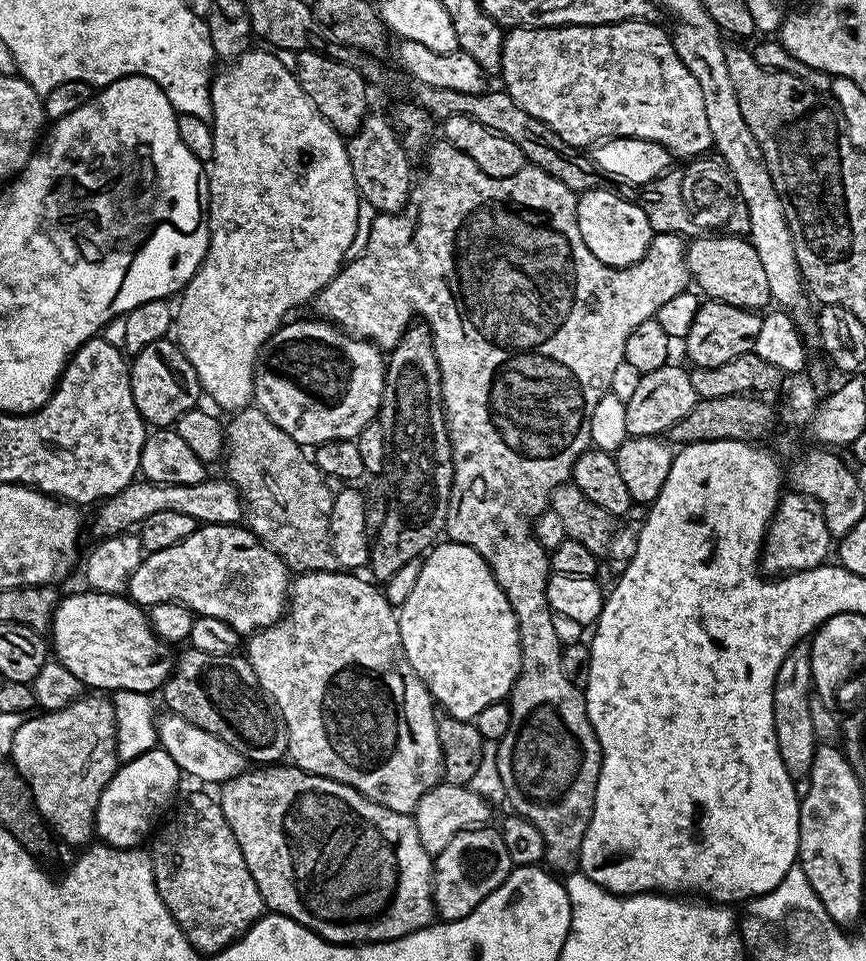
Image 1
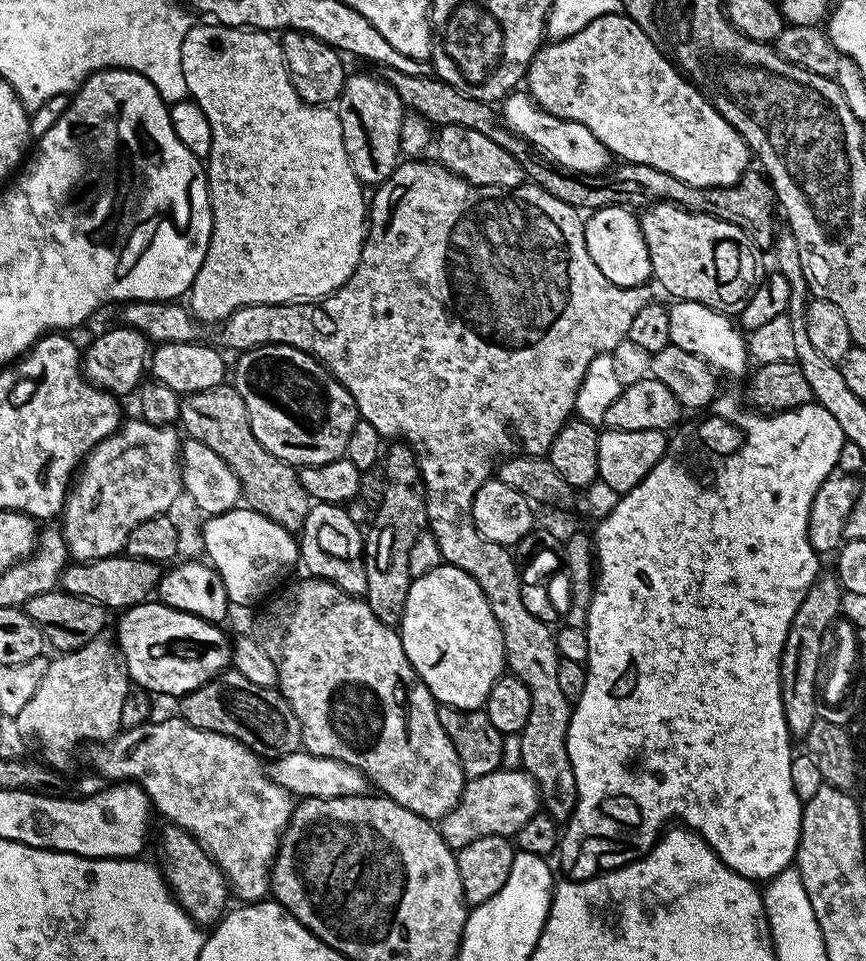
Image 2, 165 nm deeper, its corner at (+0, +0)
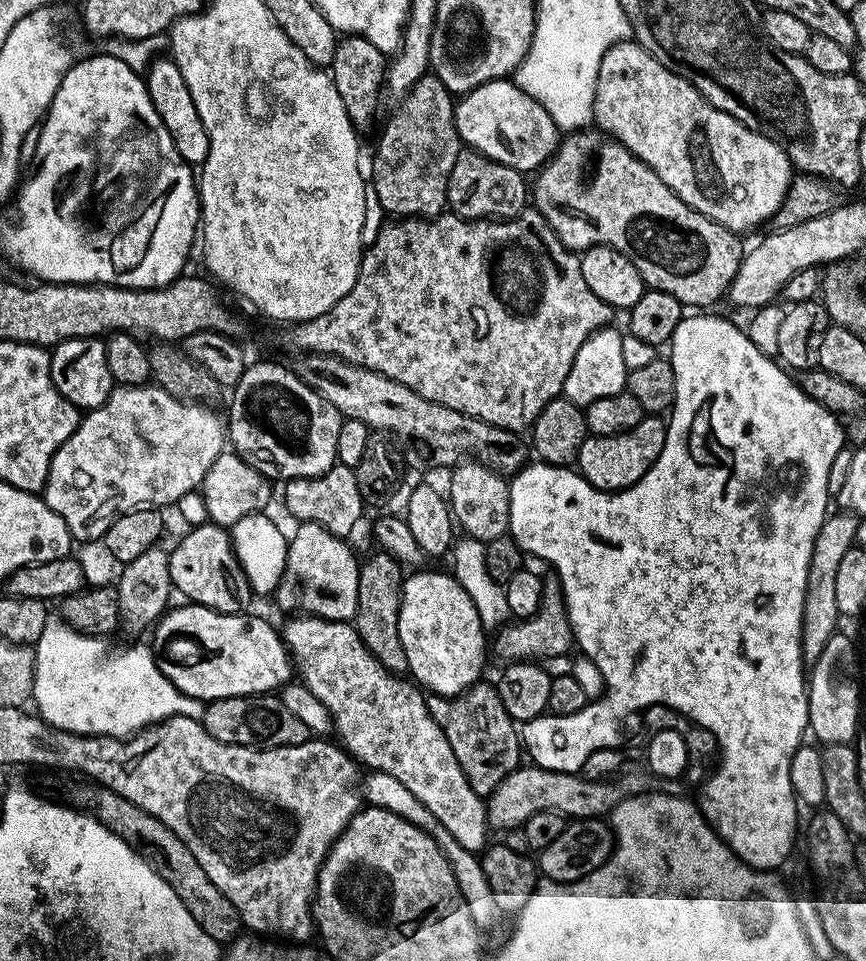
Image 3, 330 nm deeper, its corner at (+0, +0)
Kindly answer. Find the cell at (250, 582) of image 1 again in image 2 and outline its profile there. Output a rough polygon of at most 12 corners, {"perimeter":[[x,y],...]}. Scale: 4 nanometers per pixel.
{"perimeter":[[121,554],[69,563],[59,587],[123,610],[157,591],[161,565]]}

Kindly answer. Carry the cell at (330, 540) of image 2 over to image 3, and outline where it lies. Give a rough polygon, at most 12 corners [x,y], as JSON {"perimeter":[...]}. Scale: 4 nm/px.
{"perimeter":[[295,525],[274,593],[284,614],[352,622],[361,561]]}

